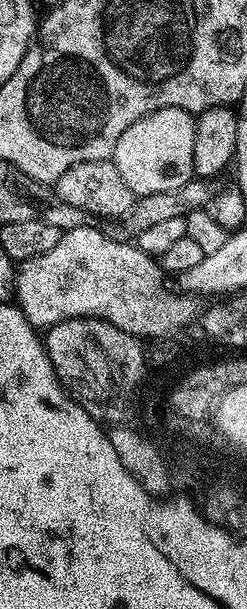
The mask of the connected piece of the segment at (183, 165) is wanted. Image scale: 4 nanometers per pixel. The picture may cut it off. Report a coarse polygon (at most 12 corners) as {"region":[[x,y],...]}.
{"region":[[143,116],[111,162],[140,197],[194,178],[197,120]]}

